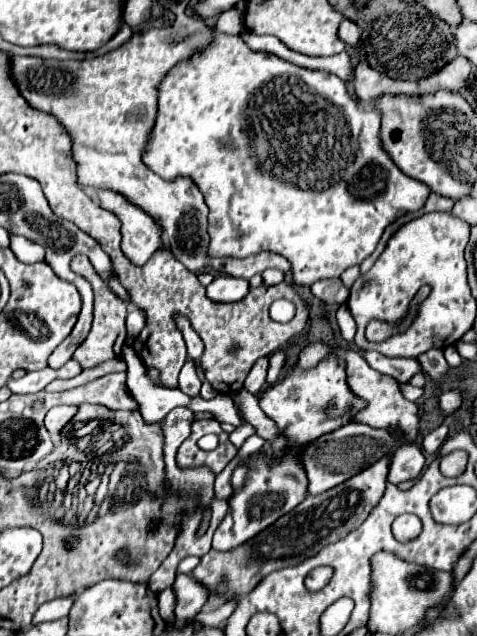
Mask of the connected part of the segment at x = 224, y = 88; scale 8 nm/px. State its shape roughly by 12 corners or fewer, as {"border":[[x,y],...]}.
{"border":[[211,47],[145,163],[209,257],[339,277],[431,189],[337,75]]}

